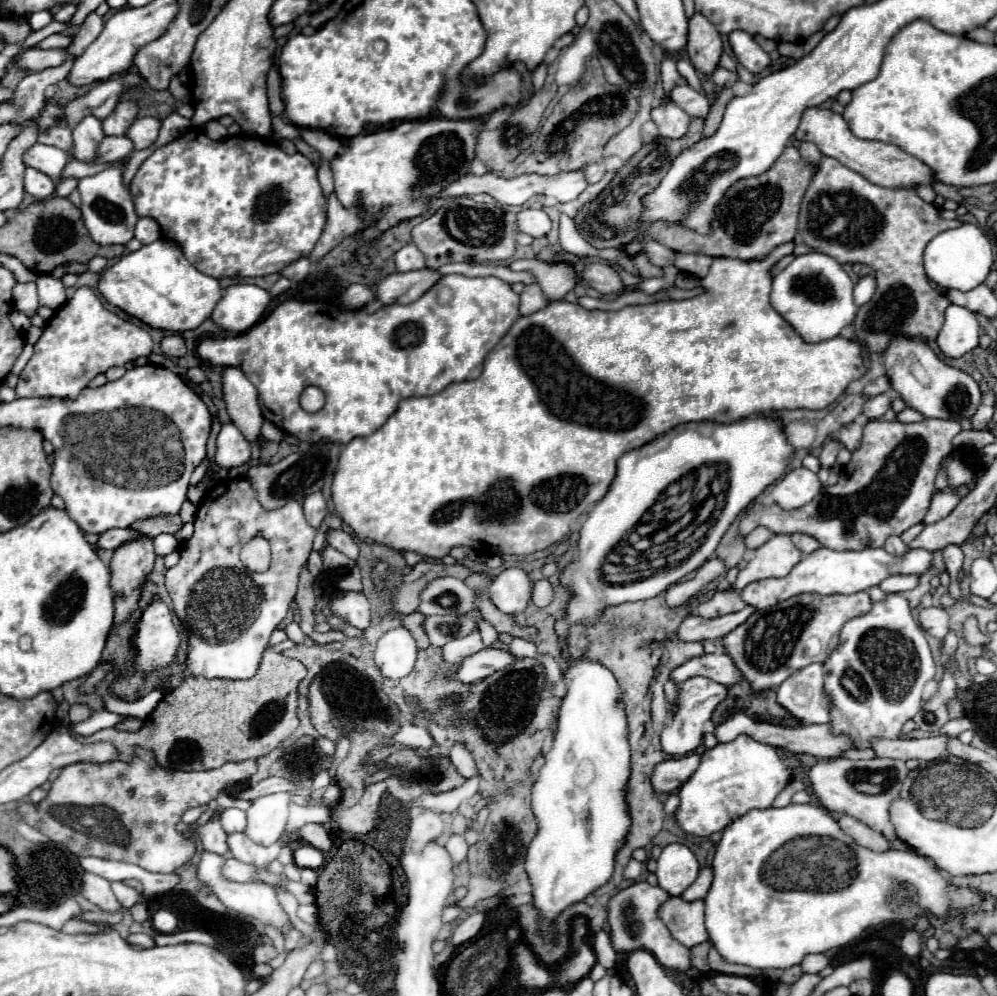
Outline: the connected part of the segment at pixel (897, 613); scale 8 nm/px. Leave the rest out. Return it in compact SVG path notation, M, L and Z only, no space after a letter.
M888 593L886 599L876 601L866 615L856 617L842 627L840 643L824 661L824 671L824 689L832 701L830 727L834 733L848 737L854 747L868 749L872 739L898 739L902 735L904 723L922 709L922 687L934 679L936 663L926 641L926 631L912 617L908 601L898 593Z

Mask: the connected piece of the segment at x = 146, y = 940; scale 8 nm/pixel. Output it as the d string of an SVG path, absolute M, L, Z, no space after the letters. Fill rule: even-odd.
M132 933L126 941L128 941L128 943L134 943L134 945L140 945L140 947L144 947L144 949L150 949L150 947L156 945L156 943L154 943L154 937L148 935L148 933L138 933L138 935Z

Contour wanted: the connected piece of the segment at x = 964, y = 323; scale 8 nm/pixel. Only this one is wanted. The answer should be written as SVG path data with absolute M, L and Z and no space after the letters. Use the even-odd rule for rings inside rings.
M950 305L946 309L944 327L936 339L940 351L950 359L958 359L978 347L978 339L980 327L976 315L964 307Z

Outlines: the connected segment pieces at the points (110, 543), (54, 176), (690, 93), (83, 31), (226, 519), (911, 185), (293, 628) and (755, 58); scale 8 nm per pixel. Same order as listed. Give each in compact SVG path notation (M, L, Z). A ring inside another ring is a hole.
M110 529L106 533L100 535L100 541L98 541L98 547L102 549L118 549L118 545L124 545L126 541L130 541L130 537L146 537L144 533L138 533L136 529Z
M36 143L34 147L30 147L24 155L24 163L28 167L34 167L42 173L46 173L52 181L62 181L62 169L68 163L68 157L62 149L52 147L52 145L40 145Z
M678 85L672 89L670 93L670 99L682 107L690 119L694 117L708 117L708 111L710 111L710 103L706 99L706 95L694 91L690 85Z
M90 13L88 17L86 17L86 21L82 23L82 27L80 27L80 31L76 33L76 39L74 39L74 43L68 47L68 53L72 53L72 57L76 59L76 57L80 57L82 55L82 51L100 35L100 31L102 31L102 27L104 27L104 21L96 15L96 13Z
M246 477L224 479L218 481L218 485L210 487L200 503L194 527L194 535L182 545L178 565L168 569L166 573L166 589L174 603L176 617L188 631L186 663L180 673L158 679L156 689L160 693L166 693L166 689L176 689L186 677L250 679L254 677L254 673L258 673L258 665L262 663L262 653L268 647L270 635L286 619L290 603L294 601L294 595L298 591L298 577L308 561L316 535L316 529L306 523L302 505L298 501L290 501L286 507L276 511L266 511L254 497L254 489L250 487ZM254 533L262 533L272 547L270 569L264 573L250 571L238 557L242 545L252 539Z
M812 107L806 109L802 115L802 121L796 131L798 141L810 141L814 143L822 155L838 159L848 169L854 169L862 177L866 177L870 183L888 187L888 189L916 189L920 185L934 185L934 173L930 173L930 167L918 157L906 153L904 149L898 149L896 145L882 143L882 141L864 141L852 135L850 127L842 119L842 115L824 109L824 107Z
M288 623L286 627L284 627L284 631L288 633L288 637L294 641L294 643L306 643L306 633L300 629L300 625L298 623Z
M734 31L728 35L728 41L732 45L732 51L740 65L744 65L752 73L760 73L768 67L770 57L762 51L762 47L754 41L754 37L746 31Z

